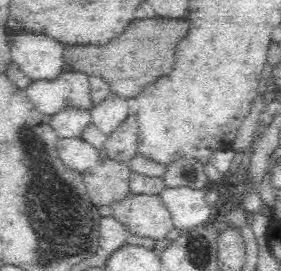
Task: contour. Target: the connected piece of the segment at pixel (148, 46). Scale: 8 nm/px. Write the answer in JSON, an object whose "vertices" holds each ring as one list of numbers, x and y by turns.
{"vertices":[[152,18,152,20,132,20,130,26,120,34,118,38,110,40,104,46,74,46,64,44,63,46,63,63,70,66,73,71,84,73,88,76,100,77,111,93,118,94,122,98,132,98,138,96,140,90,160,78,162,74,168,74,172,70,172,52,174,46,178,44,180,38,184,38,188,30,186,20,172,20,172,18]]}

